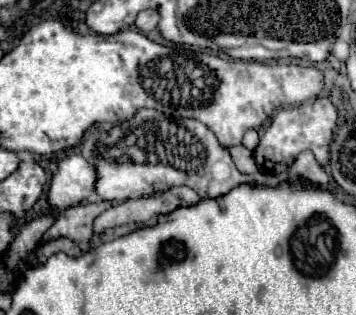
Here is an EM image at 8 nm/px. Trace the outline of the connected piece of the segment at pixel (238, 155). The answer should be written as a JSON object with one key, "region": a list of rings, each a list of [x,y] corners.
{"region":[[[238,144],[238,146],[230,146],[228,152],[230,152],[230,156],[232,156],[232,160],[234,160],[234,164],[236,164],[238,170],[248,170],[248,174],[258,172],[254,156],[252,156],[252,152],[248,148],[244,148],[242,144]]]}

